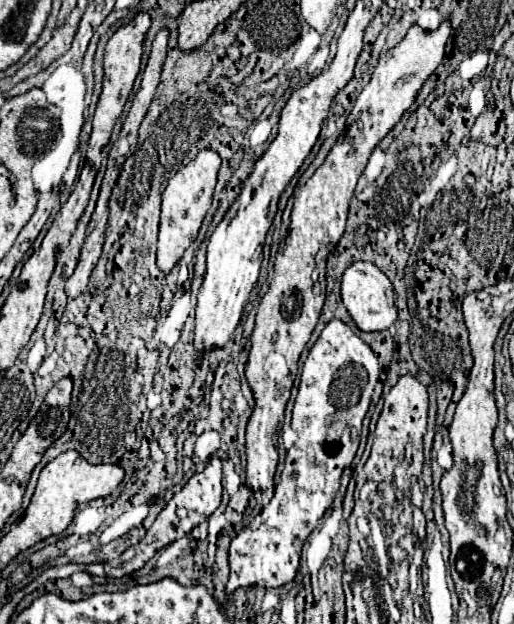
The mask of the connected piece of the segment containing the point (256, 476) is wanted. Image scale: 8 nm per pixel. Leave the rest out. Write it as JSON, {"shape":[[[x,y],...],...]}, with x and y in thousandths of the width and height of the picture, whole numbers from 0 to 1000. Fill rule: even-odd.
{"shape":[[[866,30],[854,46],[846,50],[831,50],[819,46],[815,40],[804,40],[792,56],[784,59],[784,66],[757,79],[749,91],[737,95],[722,130],[710,136],[710,143],[702,146],[702,152],[695,155],[687,178],[675,191],[675,213],[663,226],[656,226],[648,232],[648,239],[640,242],[636,255],[628,258],[628,264],[613,274],[613,280],[578,303],[574,309],[574,329],[566,338],[566,361],[562,361],[562,377],[551,389],[551,396],[539,402],[535,412],[535,431],[531,431],[531,444],[523,454],[523,466],[516,470],[516,476],[508,479],[504,498],[500,498],[500,511],[496,511],[496,527],[488,534],[488,563],[484,563],[484,575],[477,585],[477,601],[481,611],[496,630],[496,655],[492,665],[481,678],[481,777],[488,784],[519,784],[533,779],[533,763],[537,758],[543,729],[541,729],[541,697],[551,678],[551,662],[554,662],[554,649],[562,643],[566,633],[566,620],[570,611],[578,604],[578,579],[617,521],[632,473],[609,470],[609,447],[605,438],[613,431],[613,409],[621,405],[625,396],[636,393],[656,393],[660,383],[671,373],[671,354],[675,354],[675,338],[679,338],[679,322],[687,316],[695,287],[702,284],[718,248],[726,245],[726,239],[741,229],[741,223],[776,197],[776,191],[784,188],[784,181],[807,165],[823,133],[846,117],[846,111],[858,104],[862,91],[866,91],[866,69],[877,56],[877,34]]]}

